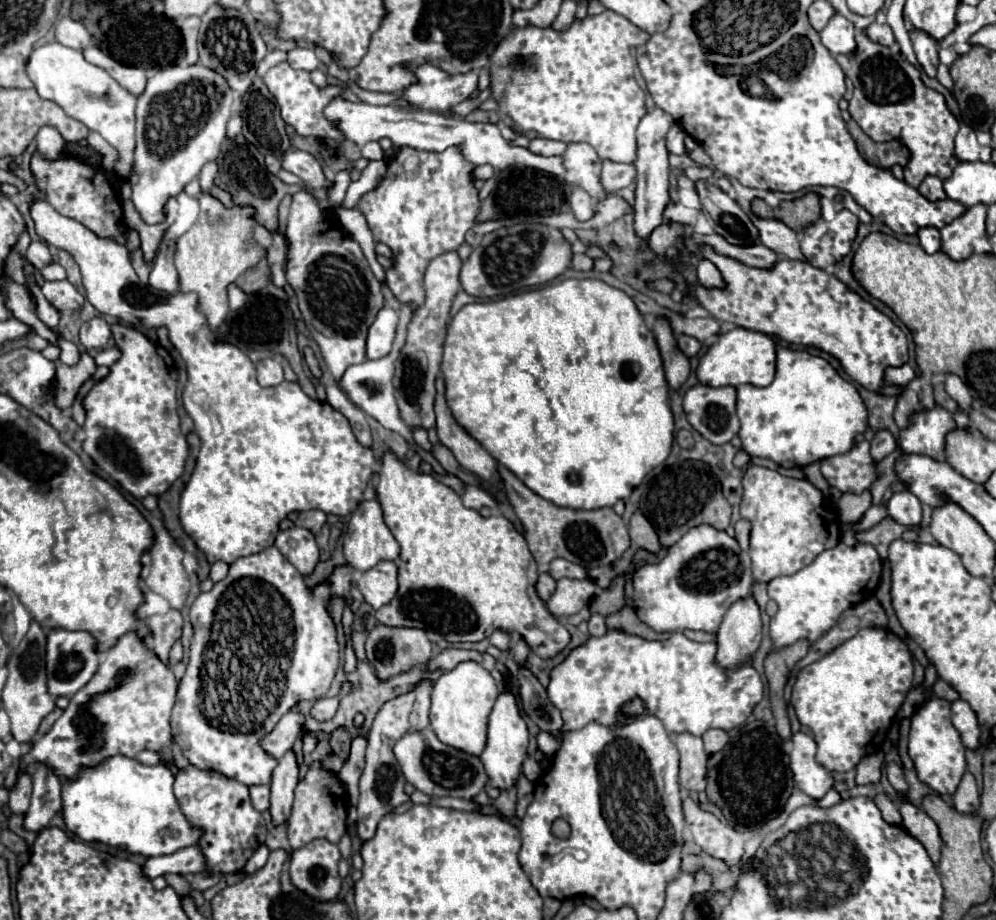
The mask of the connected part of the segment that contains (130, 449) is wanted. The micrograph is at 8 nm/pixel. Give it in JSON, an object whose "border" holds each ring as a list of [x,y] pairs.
{"border":[[[113,324],[111,330],[123,356],[111,366],[111,374],[95,384],[83,400],[83,406],[87,410],[87,420],[83,424],[83,450],[95,460],[95,464],[103,472],[107,472],[123,490],[127,490],[135,498],[145,498],[149,494],[159,496],[169,490],[169,486],[183,474],[183,466],[187,460],[187,442],[179,430],[177,416],[177,372],[173,368],[171,354],[159,344],[145,338],[139,330],[119,324]]]}

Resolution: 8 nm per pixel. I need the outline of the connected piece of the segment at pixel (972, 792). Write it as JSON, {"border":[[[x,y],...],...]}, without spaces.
{"border":[[[971,772],[963,774],[959,788],[951,796],[951,800],[955,804],[955,810],[961,814],[971,814],[979,808],[979,792],[977,792],[977,784],[975,784],[975,778]]]}

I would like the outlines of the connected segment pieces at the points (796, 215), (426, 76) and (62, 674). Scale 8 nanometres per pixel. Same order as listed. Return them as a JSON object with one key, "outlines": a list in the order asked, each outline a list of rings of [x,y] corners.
{"outlines":[[[[815,192],[805,194],[805,196],[797,198],[797,200],[785,200],[775,208],[767,206],[765,200],[755,198],[751,202],[751,208],[759,218],[777,218],[777,220],[785,222],[789,228],[797,230],[797,232],[821,218],[819,194],[815,194]]],[[[421,64],[415,70],[417,84],[405,88],[401,100],[409,104],[413,110],[435,110],[447,112],[451,106],[467,100],[477,88],[477,74],[455,74],[443,72],[439,66]]],[[[51,630],[47,634],[47,686],[53,696],[73,696],[97,672],[101,654],[97,652],[95,638],[89,632]]]]}

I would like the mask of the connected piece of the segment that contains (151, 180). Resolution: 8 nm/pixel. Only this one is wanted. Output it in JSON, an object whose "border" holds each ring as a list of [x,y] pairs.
{"border":[[[193,64],[187,68],[167,66],[149,78],[143,96],[137,98],[137,132],[135,132],[137,146],[131,178],[131,190],[133,190],[131,202],[145,224],[163,222],[165,220],[163,208],[167,200],[181,194],[183,188],[193,178],[199,176],[201,168],[217,158],[221,142],[225,140],[227,122],[233,114],[233,106],[235,106],[235,94],[227,86],[227,82],[215,70],[209,70],[201,64]]]}

